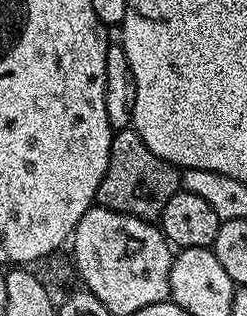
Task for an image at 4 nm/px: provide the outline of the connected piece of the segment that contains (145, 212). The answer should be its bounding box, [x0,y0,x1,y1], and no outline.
[96,127,181,222]

